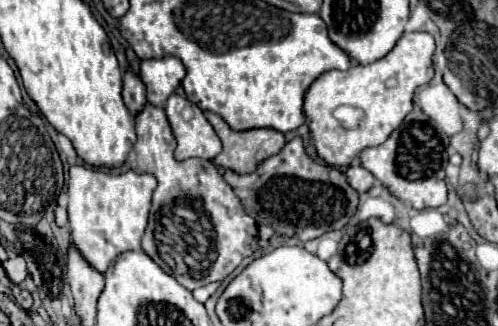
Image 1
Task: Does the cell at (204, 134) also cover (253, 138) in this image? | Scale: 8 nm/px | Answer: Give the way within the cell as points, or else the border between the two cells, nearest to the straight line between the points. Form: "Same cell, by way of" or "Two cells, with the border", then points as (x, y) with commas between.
Two cells, with the border (204, 112), (206, 119), (208, 119), (223, 143), (222, 152), (216, 155), (213, 161)

